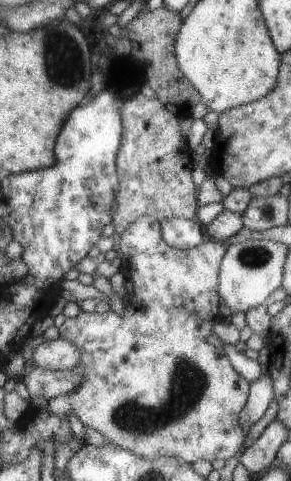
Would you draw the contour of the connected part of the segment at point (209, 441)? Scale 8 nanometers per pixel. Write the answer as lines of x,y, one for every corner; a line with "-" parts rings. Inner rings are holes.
154,216
141,217
126,232
118,236
116,249
126,259
128,277
130,277
134,287
132,296
125,301
126,306
122,315
118,315
112,310
103,313
82,312
73,318
66,319
59,327
61,329
61,337
74,342
74,345
83,351
77,368
83,372
84,379
79,387
73,389
69,394
53,397
49,405
51,410
61,416
67,416
74,412
85,426
102,433
106,441
112,442
149,460
158,460
162,456
170,456
171,458
192,464
194,461
198,461
198,459
205,459
211,463
211,461
216,461
216,459
224,459
226,461
226,459
234,457
240,451
240,447
244,445
244,441
246,441
246,433
244,433
244,429
240,425
240,419
237,417
242,413
242,409
247,404
249,393
251,392
251,383
246,381
232,367
230,357
226,355
226,351
222,347
219,345
214,347
214,345
208,343
208,335
212,333
212,326
206,326
207,320
216,320
225,311
221,307
221,297
219,296
219,277
221,264
228,247
226,247
226,244
222,244
225,243
207,236
201,244
187,250
172,247
164,239
161,221

